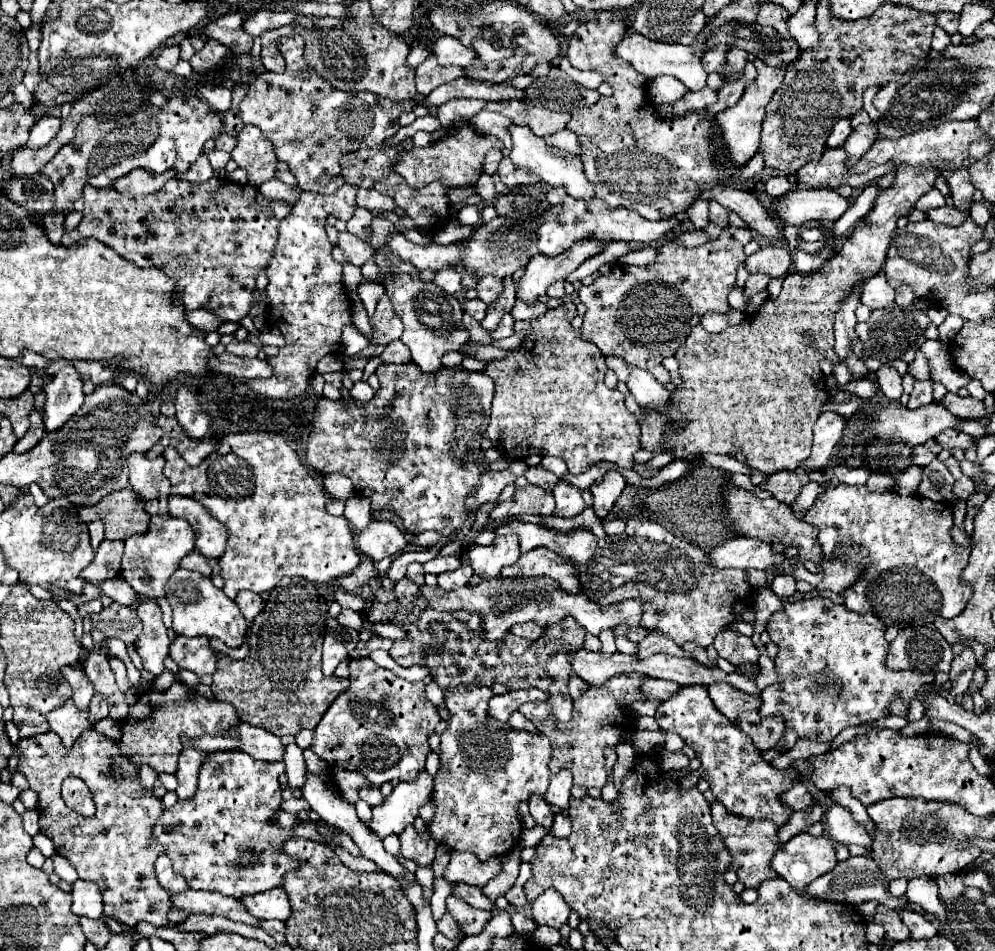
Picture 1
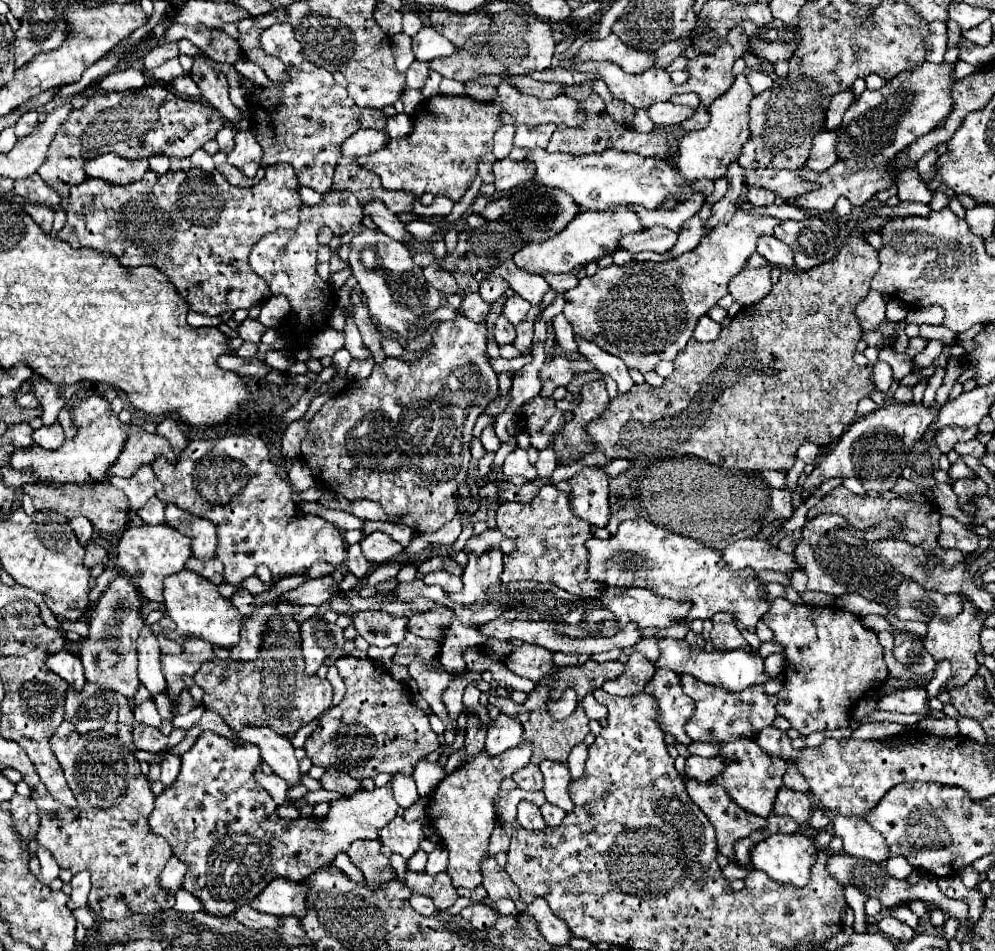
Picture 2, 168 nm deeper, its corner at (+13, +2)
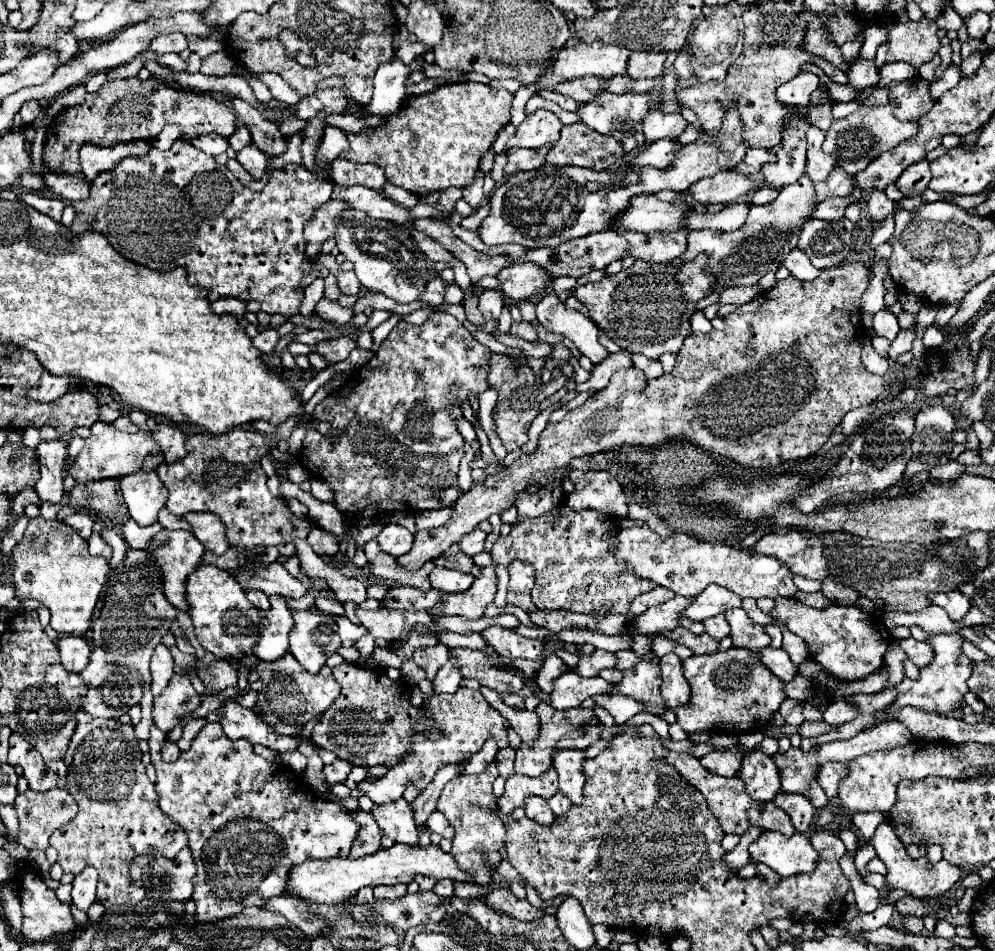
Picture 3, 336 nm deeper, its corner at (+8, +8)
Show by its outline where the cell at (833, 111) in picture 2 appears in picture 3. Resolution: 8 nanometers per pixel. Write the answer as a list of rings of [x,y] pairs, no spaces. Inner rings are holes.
[[[856,59],[850,65],[848,71],[848,87],[856,89],[856,91],[864,91],[872,85],[876,85],[880,81],[878,69],[874,67],[874,61],[864,61],[864,59]]]

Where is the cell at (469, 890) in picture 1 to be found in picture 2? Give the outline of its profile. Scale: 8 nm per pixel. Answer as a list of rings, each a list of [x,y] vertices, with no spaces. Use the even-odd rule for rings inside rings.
[[[407,871],[407,887],[413,893],[421,893],[421,895],[431,897],[435,901],[437,909],[449,909],[459,897],[455,887],[451,885],[451,877],[447,873],[429,875],[429,873]]]

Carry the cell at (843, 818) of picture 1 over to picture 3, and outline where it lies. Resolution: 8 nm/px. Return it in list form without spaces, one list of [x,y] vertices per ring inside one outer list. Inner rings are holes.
[[[888,823],[878,825],[878,829],[874,833],[874,839],[870,839],[868,845],[872,845],[876,849],[876,857],[880,857],[888,865],[886,881],[892,887],[896,887],[896,889],[910,891],[918,899],[936,899],[936,897],[942,897],[956,881],[962,879],[962,871],[956,865],[950,865],[944,859],[940,863],[936,863],[936,865],[926,863],[924,857],[922,859],[910,859],[906,849],[904,849],[904,845],[900,843],[900,839],[896,837],[894,829]]]

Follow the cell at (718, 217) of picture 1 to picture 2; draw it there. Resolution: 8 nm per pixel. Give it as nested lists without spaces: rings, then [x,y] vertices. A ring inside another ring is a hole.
[[[695,215],[687,223],[683,223],[683,229],[679,233],[679,239],[677,239],[675,247],[671,251],[667,251],[667,253],[673,259],[677,255],[683,255],[687,251],[693,251],[699,245],[701,239],[703,239],[703,221]]]

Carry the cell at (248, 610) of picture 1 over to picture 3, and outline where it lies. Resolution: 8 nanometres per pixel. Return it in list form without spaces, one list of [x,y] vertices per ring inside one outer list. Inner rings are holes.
[[[246,591],[246,597],[248,597],[248,601],[250,601],[254,607],[258,607],[258,609],[268,609],[268,607],[270,607],[266,593],[260,593],[260,591]]]

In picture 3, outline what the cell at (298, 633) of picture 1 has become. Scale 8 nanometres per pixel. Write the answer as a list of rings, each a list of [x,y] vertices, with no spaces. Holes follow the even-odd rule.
[[[288,653],[274,663],[260,661],[256,667],[256,673],[258,673],[258,679],[262,681],[262,689],[258,691],[258,701],[254,709],[260,709],[262,713],[274,713],[286,723],[304,725],[314,715],[324,713],[340,695],[340,685],[334,681],[332,671],[328,667],[322,667],[318,675],[312,675]]]

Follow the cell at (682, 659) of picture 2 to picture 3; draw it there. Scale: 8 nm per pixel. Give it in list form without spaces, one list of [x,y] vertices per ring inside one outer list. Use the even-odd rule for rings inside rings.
[[[766,647],[766,649],[756,653],[756,659],[782,681],[790,681],[798,673],[796,665],[790,661],[790,657],[788,657],[788,653],[784,649]]]

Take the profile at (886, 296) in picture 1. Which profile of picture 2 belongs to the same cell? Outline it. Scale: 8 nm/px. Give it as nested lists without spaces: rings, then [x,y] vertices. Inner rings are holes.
[[[869,291],[867,301],[859,303],[857,317],[861,321],[863,331],[877,331],[879,325],[885,321],[885,301],[879,291]]]

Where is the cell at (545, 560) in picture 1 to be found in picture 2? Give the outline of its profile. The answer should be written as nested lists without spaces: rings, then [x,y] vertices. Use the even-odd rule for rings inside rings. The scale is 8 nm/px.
[[[543,485],[531,503],[505,501],[499,505],[497,523],[501,525],[503,535],[513,539],[515,549],[503,557],[505,569],[501,581],[539,581],[553,583],[567,593],[579,597],[599,599],[605,585],[599,581],[587,579],[587,547],[585,541],[591,539],[591,525],[571,513],[569,495],[555,485]]]

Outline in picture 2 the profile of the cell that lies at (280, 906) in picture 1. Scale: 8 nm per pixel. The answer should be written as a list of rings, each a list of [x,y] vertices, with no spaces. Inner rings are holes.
[[[275,879],[267,885],[263,895],[251,901],[251,905],[261,913],[271,913],[279,917],[287,917],[287,915],[303,917],[307,911],[305,897],[307,897],[305,883],[295,883],[289,879]]]

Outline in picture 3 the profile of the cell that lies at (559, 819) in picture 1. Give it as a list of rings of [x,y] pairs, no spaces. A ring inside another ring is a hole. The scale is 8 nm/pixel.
[[[556,793],[552,799],[548,799],[548,805],[550,805],[550,809],[552,809],[552,813],[558,817],[558,815],[564,815],[570,807],[572,807],[572,803],[570,803],[570,799],[566,797],[566,795],[562,795],[562,793]]]

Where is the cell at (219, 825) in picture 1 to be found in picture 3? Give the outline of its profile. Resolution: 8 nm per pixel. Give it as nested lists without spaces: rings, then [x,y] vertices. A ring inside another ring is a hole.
[[[206,723],[192,741],[192,747],[184,751],[176,763],[162,760],[162,743],[164,731],[152,725],[148,745],[151,762],[156,765],[156,793],[160,809],[188,833],[188,847],[192,849],[192,857],[198,867],[198,873],[192,879],[192,899],[196,903],[198,921],[216,921],[238,915],[248,905],[264,905],[270,897],[286,891],[290,869],[308,859],[328,861],[332,857],[348,857],[360,831],[354,813],[344,811],[334,801],[314,797],[298,775],[294,781],[280,765],[258,757],[250,741],[230,741],[224,737],[220,723]]]

